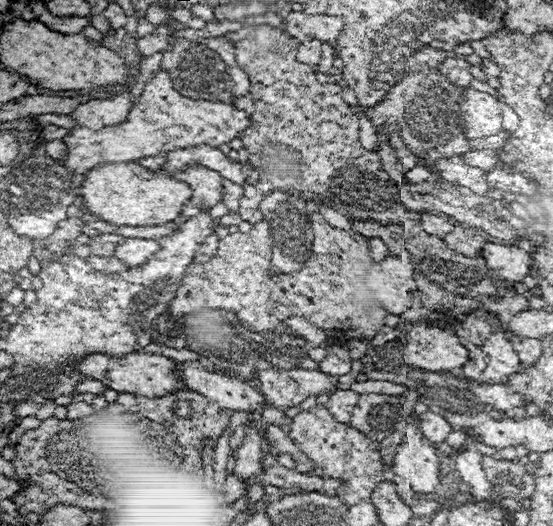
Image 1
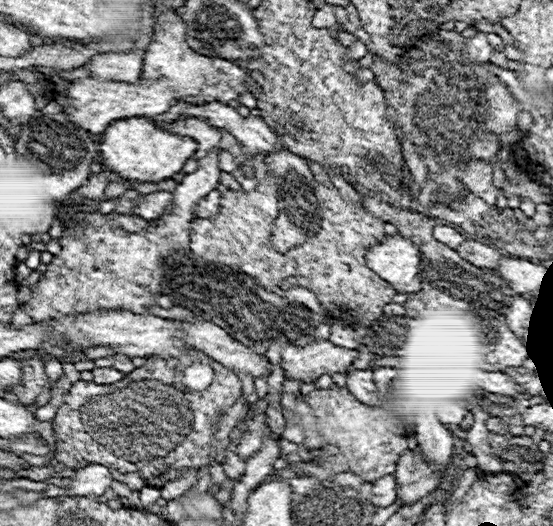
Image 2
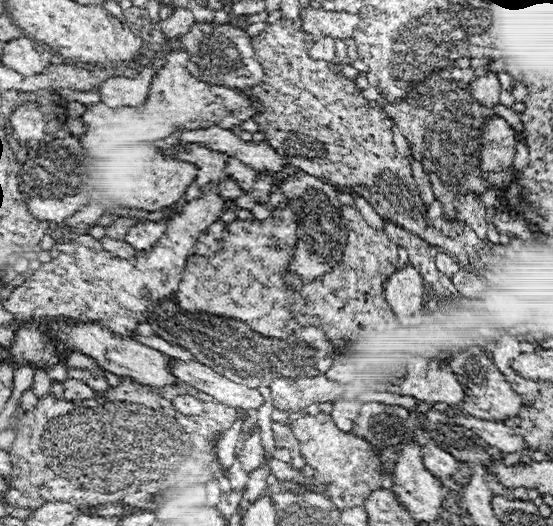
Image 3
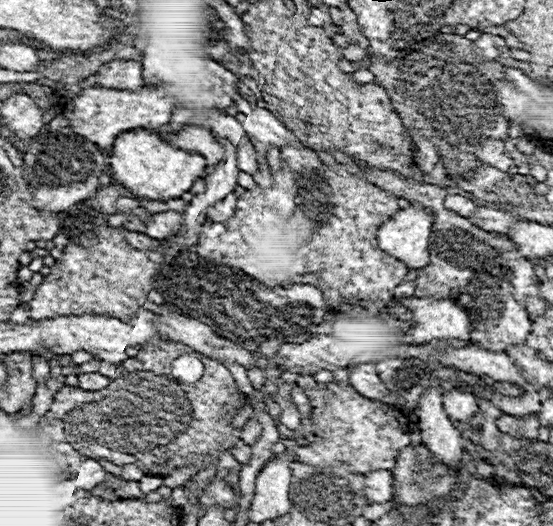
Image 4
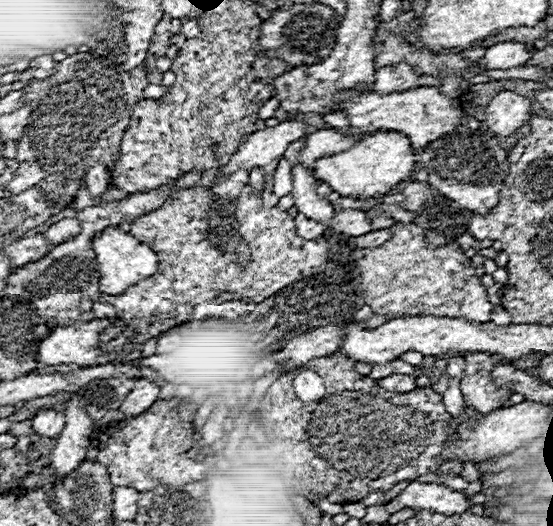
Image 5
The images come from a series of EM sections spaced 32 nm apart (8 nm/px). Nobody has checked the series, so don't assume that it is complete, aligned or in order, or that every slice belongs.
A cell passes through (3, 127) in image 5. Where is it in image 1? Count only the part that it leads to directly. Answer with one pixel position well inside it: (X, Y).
(480, 116)

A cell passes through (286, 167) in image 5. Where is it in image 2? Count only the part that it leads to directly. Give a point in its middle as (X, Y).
(228, 163)

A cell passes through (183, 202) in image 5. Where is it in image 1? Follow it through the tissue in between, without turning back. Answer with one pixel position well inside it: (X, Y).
(332, 293)

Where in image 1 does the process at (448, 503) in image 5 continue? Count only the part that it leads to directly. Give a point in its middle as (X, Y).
(63, 521)

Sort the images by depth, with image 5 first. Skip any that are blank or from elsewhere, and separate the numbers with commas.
5, 4, 2, 3, 1

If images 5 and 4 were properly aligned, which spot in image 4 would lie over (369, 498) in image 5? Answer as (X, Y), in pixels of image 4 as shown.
(136, 472)

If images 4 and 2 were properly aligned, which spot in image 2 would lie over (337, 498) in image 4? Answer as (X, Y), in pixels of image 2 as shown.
(346, 511)

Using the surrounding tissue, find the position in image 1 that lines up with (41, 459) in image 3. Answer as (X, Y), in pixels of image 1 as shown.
(46, 465)

